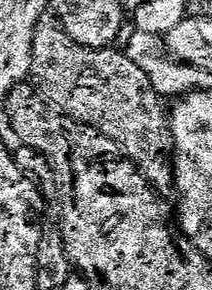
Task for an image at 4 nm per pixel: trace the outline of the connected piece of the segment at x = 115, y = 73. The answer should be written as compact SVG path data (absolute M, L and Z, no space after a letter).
M44 20L39 23L33 38L31 65L34 81L41 87L42 93L47 95L47 99L54 106L63 109L75 122L92 126L95 134L104 134L109 140L116 142L136 166L143 168L146 167L146 162L163 162L166 158L168 161L173 154L169 110L164 99L154 90L149 76L137 64L133 64L122 49L94 50L82 46L68 36L62 25L50 26L49 22Z

